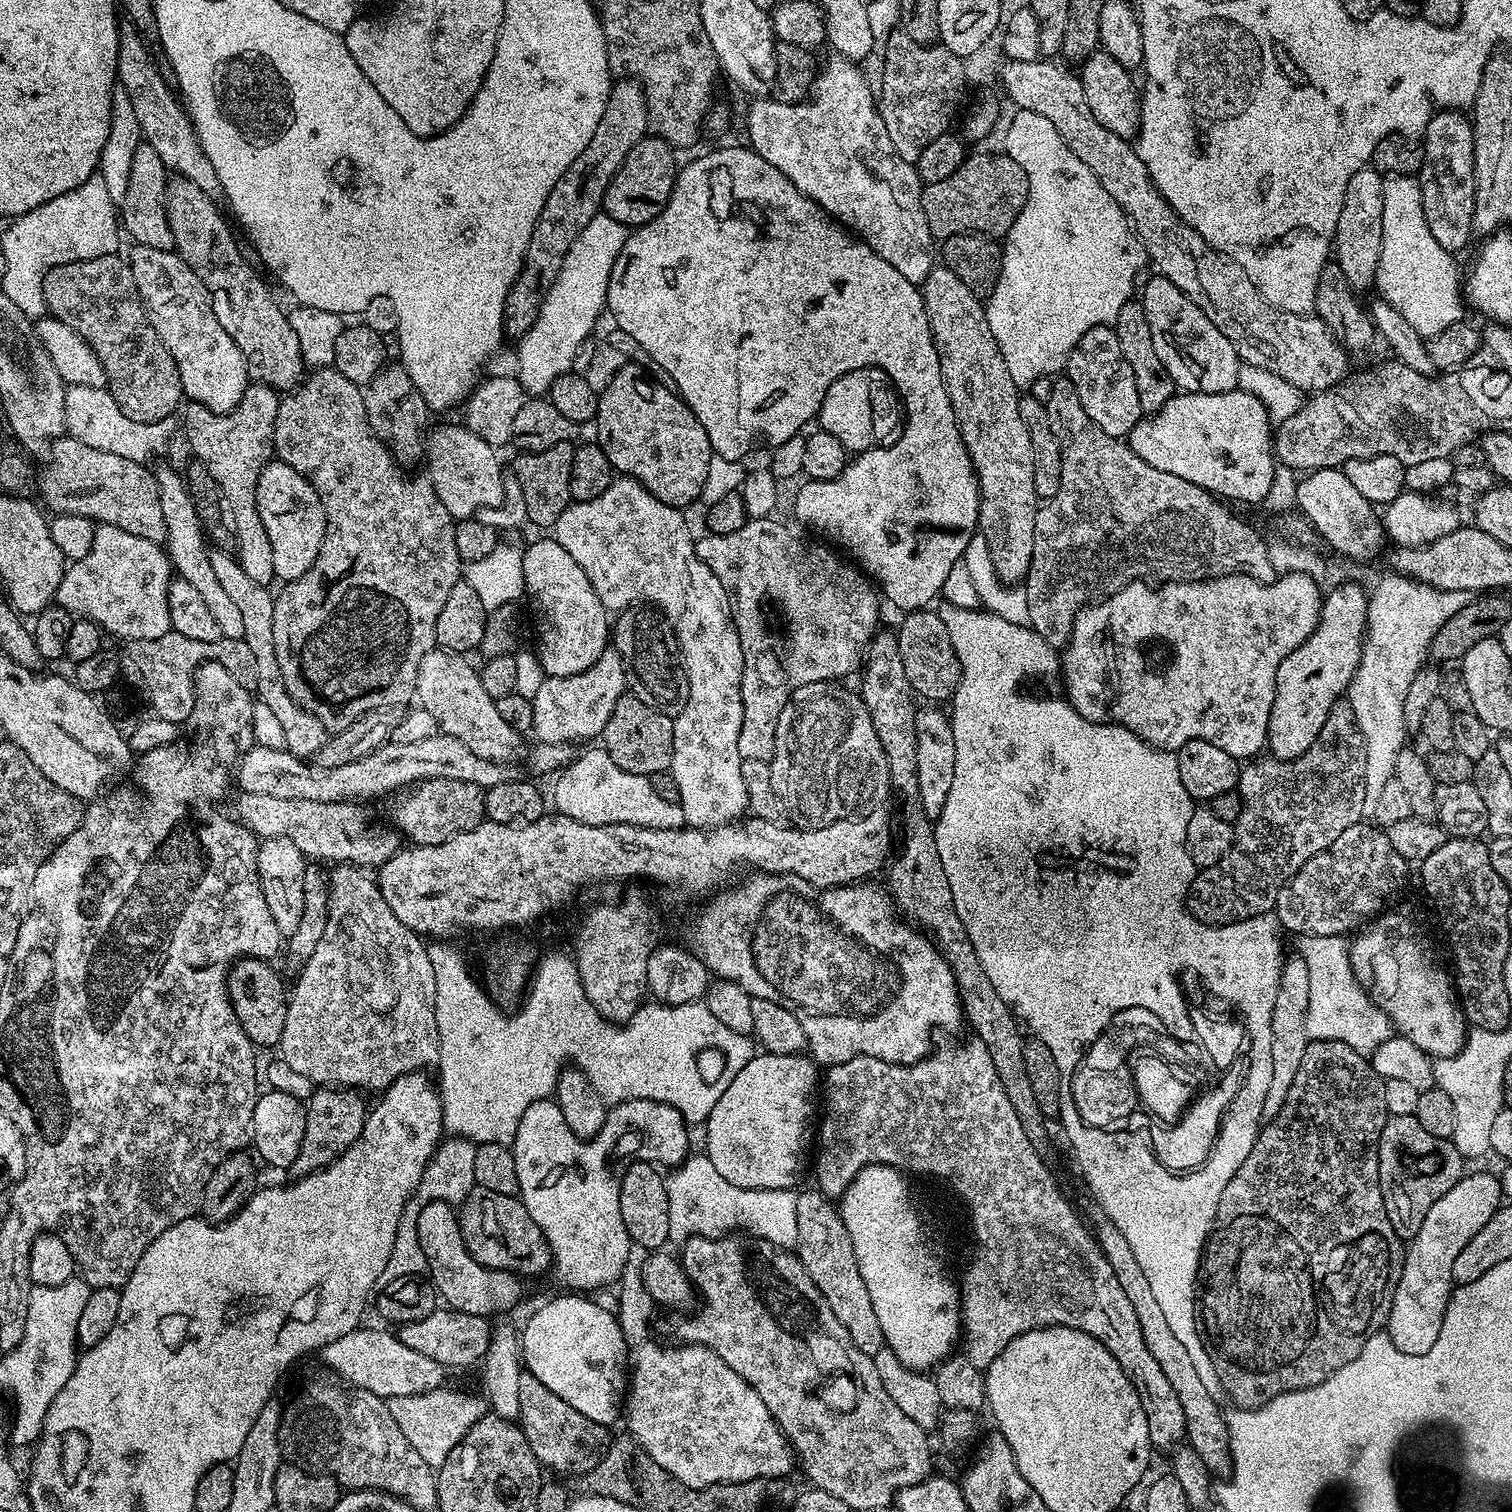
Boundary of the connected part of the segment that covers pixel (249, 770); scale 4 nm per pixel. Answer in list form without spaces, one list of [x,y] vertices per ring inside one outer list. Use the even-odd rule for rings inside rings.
[[[442,731],[434,738],[422,742],[389,742],[378,746],[366,758],[358,762],[346,762],[346,766],[323,768],[315,762],[295,756],[283,747],[267,748],[257,743],[243,753],[240,764],[241,793],[270,794],[270,798],[302,798],[306,802],[364,802],[374,796],[382,796],[395,788],[407,789],[421,780],[430,778],[454,778],[457,782],[474,782],[474,786],[490,789],[498,782],[509,779],[503,763],[480,758],[464,742]]]

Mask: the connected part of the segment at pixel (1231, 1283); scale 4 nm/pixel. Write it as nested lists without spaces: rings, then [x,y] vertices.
[[[1313,1040],[1308,1043],[1306,1054],[1302,1054],[1302,1062],[1298,1065],[1298,1074],[1294,1074],[1294,1082],[1290,1082],[1286,1102],[1282,1102],[1282,1110],[1278,1110],[1278,1114],[1261,1127],[1246,1162],[1238,1166],[1234,1178],[1226,1182],[1222,1198],[1218,1198],[1218,1210],[1211,1220],[1211,1228],[1207,1231],[1200,1253],[1198,1323],[1202,1329],[1204,1347],[1208,1349],[1210,1362],[1220,1379],[1223,1395],[1228,1395],[1235,1407],[1270,1410],[1272,1404],[1282,1402],[1288,1396],[1300,1396],[1300,1391],[1321,1384],[1325,1378],[1346,1366],[1346,1362],[1358,1358],[1362,1346],[1369,1344],[1372,1337],[1388,1323],[1394,1290],[1404,1269],[1406,1244],[1394,1226],[1390,1226],[1380,1189],[1378,1146],[1382,1126],[1389,1117],[1384,1081],[1384,1077],[1372,1068],[1371,1059],[1346,1046],[1346,1042]]]

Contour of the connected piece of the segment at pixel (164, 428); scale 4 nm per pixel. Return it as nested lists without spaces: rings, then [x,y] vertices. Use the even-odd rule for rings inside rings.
[[[74,385],[65,391],[64,401],[64,427],[67,435],[74,437],[78,442],[86,442],[86,446],[94,446],[94,450],[118,454],[118,458],[130,458],[139,464],[151,461],[151,456],[158,455],[172,436],[171,419],[159,420],[156,424],[134,422],[134,418],[126,418],[126,414],[122,414],[118,402],[114,402],[106,388]]]

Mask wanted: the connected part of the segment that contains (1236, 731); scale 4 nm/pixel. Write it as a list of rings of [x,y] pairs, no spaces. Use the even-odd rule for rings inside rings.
[[[1286,572],[1277,575],[1276,579],[1268,584],[1259,584],[1249,576],[1233,574],[1215,576],[1213,580],[1164,582],[1159,585],[1161,588],[1151,586],[1153,586],[1151,583],[1143,580],[1134,580],[1116,593],[1105,595],[1099,602],[1081,608],[1062,652],[1062,672],[1064,668],[1064,688],[1068,691],[1066,693],[1068,703],[1074,710],[1078,710],[1078,714],[1082,714],[1082,718],[1095,724],[1120,724],[1124,728],[1129,728],[1134,735],[1151,744],[1153,748],[1175,750],[1191,740],[1201,740],[1214,742],[1214,746],[1226,750],[1226,754],[1241,762],[1259,757],[1265,751],[1268,742],[1270,710],[1274,706],[1278,666],[1282,666],[1282,658],[1286,658],[1286,654],[1298,650],[1298,646],[1302,646],[1302,642],[1310,638],[1310,634],[1320,621],[1321,585],[1301,572]]]

